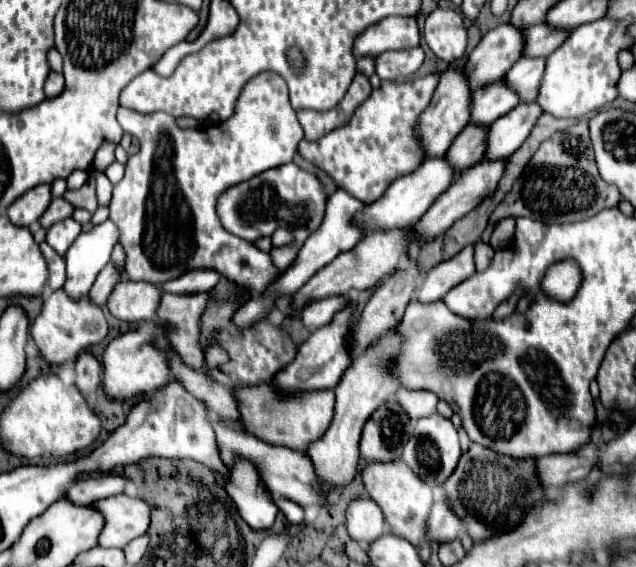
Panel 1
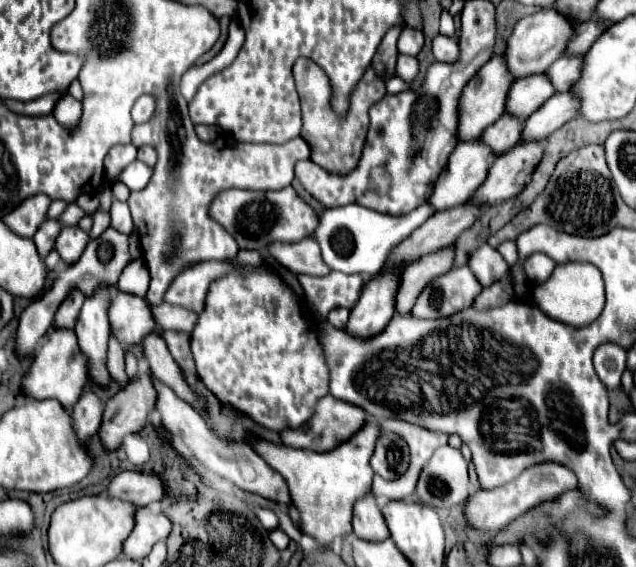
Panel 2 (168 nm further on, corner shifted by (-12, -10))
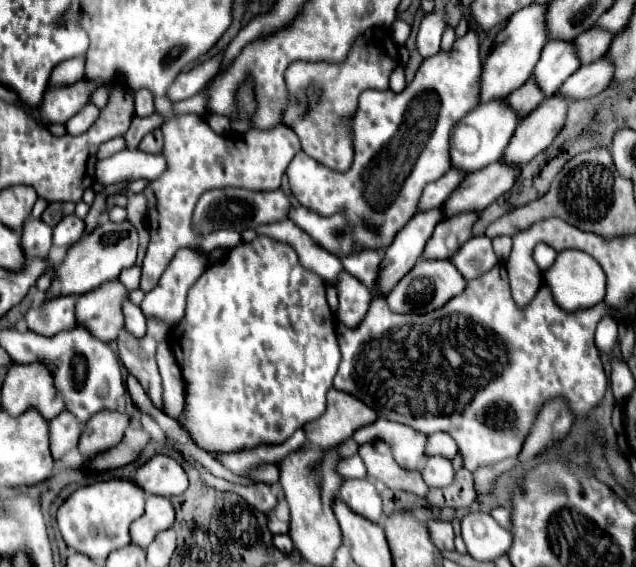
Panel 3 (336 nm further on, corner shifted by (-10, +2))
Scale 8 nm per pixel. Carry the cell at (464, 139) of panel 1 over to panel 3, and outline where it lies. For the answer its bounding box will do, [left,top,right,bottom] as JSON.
[506,78,544,116]

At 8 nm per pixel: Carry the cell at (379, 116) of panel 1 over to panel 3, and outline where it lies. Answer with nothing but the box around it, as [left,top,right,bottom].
[286,30,480,250]

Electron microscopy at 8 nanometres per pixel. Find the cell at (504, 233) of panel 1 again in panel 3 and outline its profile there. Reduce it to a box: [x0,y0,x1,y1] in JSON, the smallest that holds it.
[492,236,512,262]

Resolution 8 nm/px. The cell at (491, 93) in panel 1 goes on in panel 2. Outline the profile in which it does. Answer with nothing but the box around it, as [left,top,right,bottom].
[506,74,554,120]

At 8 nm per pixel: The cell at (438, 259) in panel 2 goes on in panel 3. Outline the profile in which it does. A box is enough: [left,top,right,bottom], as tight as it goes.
[424,212,478,260]

